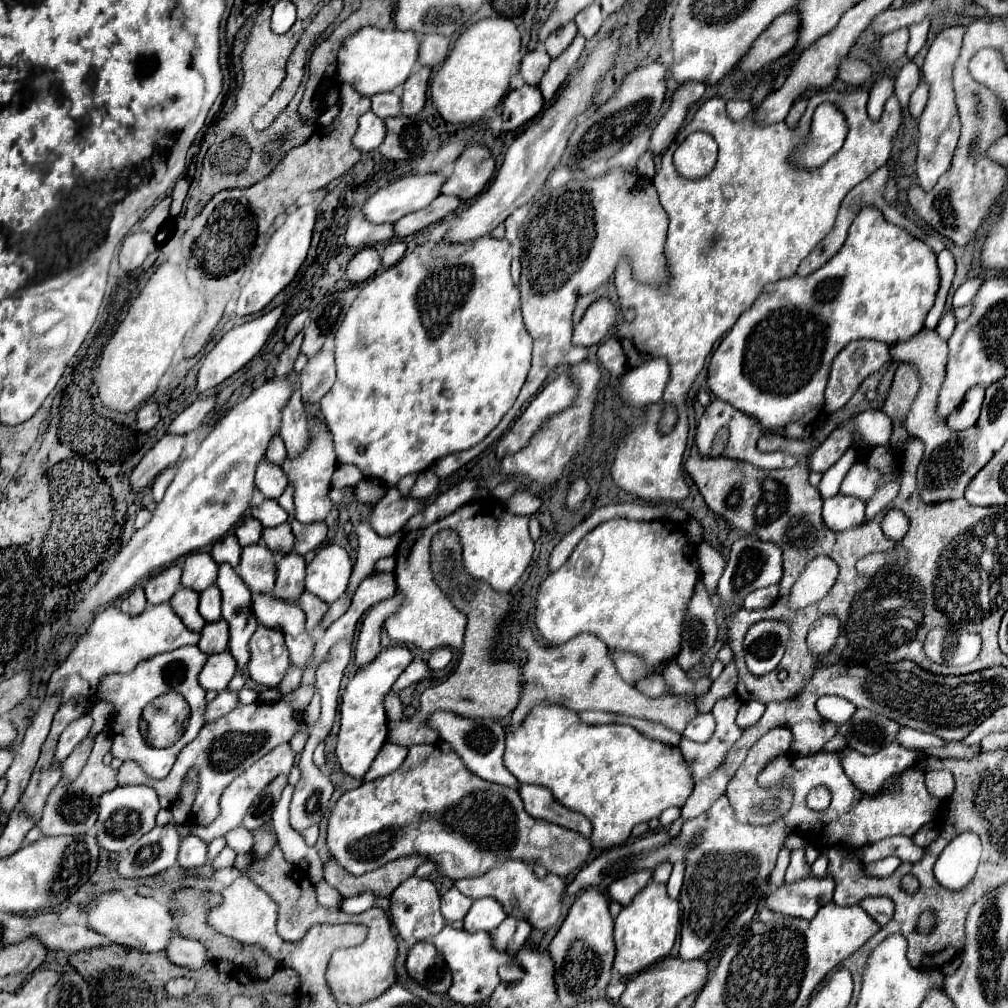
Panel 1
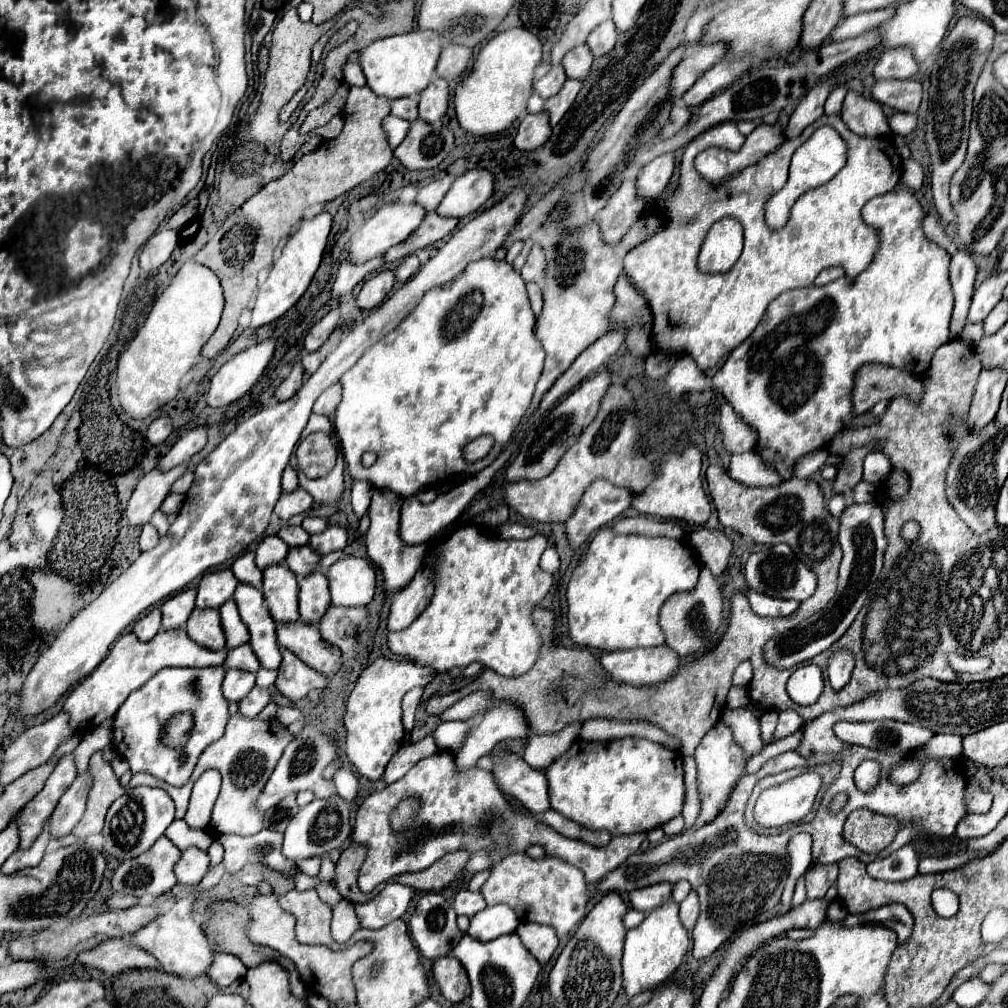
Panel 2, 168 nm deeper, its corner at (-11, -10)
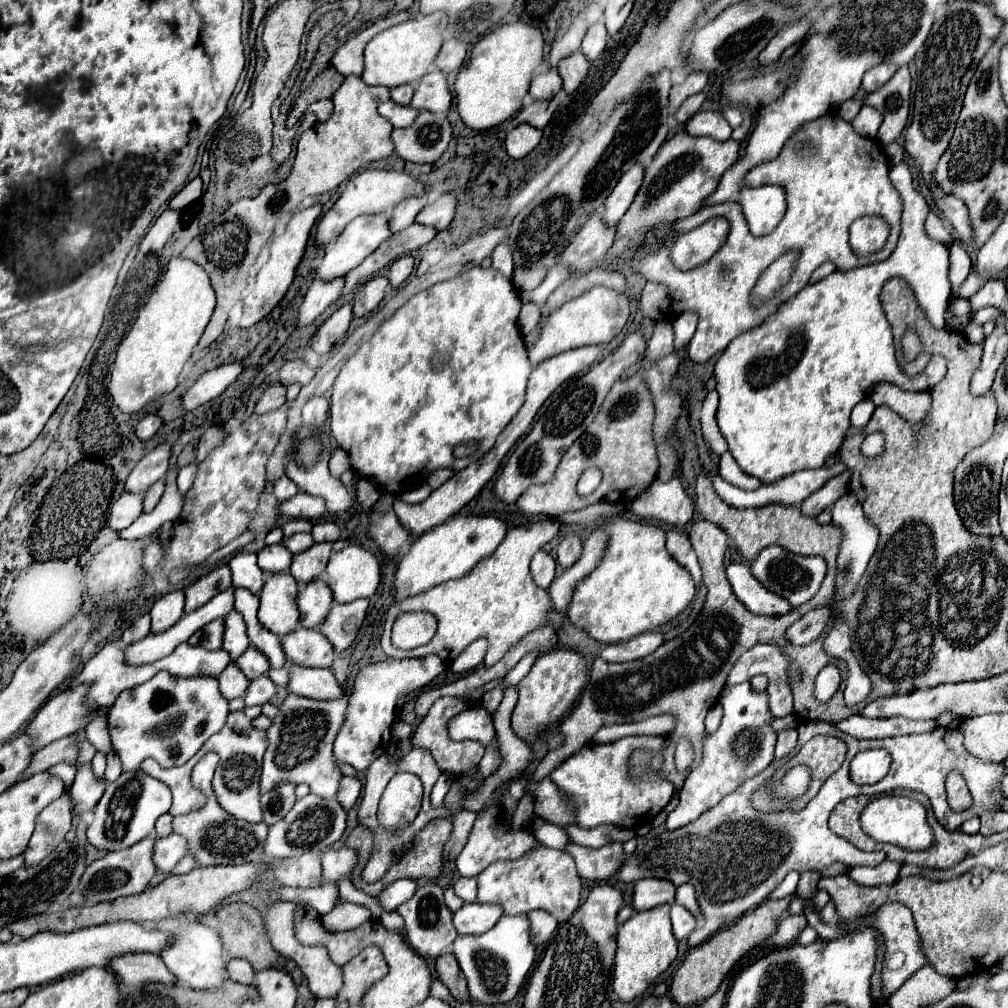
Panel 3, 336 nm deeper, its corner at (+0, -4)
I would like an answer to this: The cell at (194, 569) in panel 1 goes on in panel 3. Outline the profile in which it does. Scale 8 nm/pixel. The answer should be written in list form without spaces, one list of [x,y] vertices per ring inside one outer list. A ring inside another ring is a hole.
[[[223,564],[215,570],[211,570],[209,574],[201,576],[199,580],[195,580],[193,584],[189,584],[185,588],[185,612],[191,612],[199,606],[203,606],[205,602],[209,602],[215,594],[227,590],[231,586],[231,574],[229,574],[229,566]]]

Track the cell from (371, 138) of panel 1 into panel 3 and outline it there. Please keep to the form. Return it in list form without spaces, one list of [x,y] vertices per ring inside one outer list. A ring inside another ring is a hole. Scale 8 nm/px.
[[[387,100],[379,106],[379,114],[389,120],[393,124],[393,128],[405,128],[413,124],[413,118],[417,118],[417,110],[413,110],[411,106],[397,106],[395,102]]]

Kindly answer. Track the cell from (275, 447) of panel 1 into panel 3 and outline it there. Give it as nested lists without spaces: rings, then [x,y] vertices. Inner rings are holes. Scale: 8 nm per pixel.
[[[285,474],[277,482],[273,482],[273,494],[277,500],[287,500],[293,494],[297,494],[297,490],[299,490],[297,484],[293,484]]]

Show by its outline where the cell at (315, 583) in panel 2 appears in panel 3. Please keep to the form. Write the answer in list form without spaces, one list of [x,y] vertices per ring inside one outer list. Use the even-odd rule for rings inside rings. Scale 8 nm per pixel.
[[[315,578],[309,584],[305,584],[297,596],[297,606],[301,612],[299,624],[303,628],[319,626],[325,620],[325,614],[329,612],[331,602],[333,602],[331,590],[329,586],[325,586],[321,578]]]

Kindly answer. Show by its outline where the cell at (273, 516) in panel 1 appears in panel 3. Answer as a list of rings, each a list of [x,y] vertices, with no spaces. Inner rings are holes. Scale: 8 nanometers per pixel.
[[[299,532],[299,534],[293,534],[293,536],[285,538],[283,546],[285,546],[287,550],[291,550],[291,554],[299,554],[301,550],[307,550],[309,546],[313,546],[313,538],[311,538],[311,534]]]

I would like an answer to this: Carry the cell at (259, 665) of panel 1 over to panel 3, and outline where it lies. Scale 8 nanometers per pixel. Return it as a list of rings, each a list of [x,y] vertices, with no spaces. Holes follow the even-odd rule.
[[[291,660],[285,662],[285,668],[289,672],[289,682],[287,682],[289,694],[313,700],[333,700],[343,696],[341,686],[327,668],[305,668]]]

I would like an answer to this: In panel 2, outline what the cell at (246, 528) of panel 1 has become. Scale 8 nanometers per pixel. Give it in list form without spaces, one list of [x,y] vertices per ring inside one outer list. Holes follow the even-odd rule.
[[[268,536],[264,538],[264,542],[258,544],[256,550],[256,564],[260,570],[272,566],[272,564],[282,564],[286,560],[288,554],[288,544],[284,544],[278,536]]]

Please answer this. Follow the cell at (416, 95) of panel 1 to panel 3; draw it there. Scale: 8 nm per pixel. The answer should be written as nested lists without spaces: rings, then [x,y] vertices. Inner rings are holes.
[[[431,70],[429,74],[425,74],[413,94],[411,106],[417,110],[427,110],[427,112],[447,112],[451,106],[451,92],[447,86],[447,80],[443,76],[443,72],[439,70]]]

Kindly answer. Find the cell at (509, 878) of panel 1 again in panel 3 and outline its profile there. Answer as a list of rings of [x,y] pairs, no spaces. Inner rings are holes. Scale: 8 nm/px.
[[[537,844],[523,858],[497,860],[477,876],[477,902],[501,904],[505,914],[527,914],[531,910],[545,910],[557,922],[565,922],[579,906],[581,880],[577,878],[573,858],[563,850],[553,850]]]

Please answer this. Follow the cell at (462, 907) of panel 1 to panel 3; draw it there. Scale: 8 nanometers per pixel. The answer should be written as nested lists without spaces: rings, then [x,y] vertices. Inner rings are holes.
[[[459,878],[453,888],[455,888],[455,894],[463,902],[475,902],[475,896],[477,896],[477,880],[475,878]]]

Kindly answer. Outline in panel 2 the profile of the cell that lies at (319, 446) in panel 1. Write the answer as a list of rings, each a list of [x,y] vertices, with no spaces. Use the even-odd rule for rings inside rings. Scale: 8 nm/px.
[[[304,518],[304,522],[302,522],[302,528],[304,528],[308,534],[324,532],[326,526],[328,526],[328,522],[326,522],[324,518]]]

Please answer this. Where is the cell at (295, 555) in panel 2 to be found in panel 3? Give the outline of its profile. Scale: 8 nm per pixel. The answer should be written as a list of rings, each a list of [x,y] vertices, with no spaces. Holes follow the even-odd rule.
[[[331,542],[313,544],[309,550],[299,552],[291,560],[291,576],[299,582],[311,582],[315,576],[319,576],[325,570],[325,562],[331,556]]]

